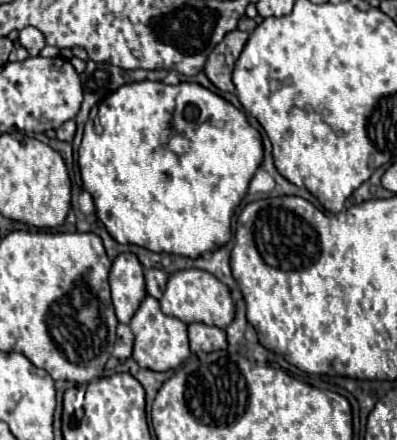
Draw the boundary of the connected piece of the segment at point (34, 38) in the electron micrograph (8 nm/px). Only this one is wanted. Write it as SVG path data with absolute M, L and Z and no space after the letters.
M26 26L24 30L20 30L18 42L30 52L30 56L38 56L38 52L46 46L44 34L38 28L34 28L34 26Z

